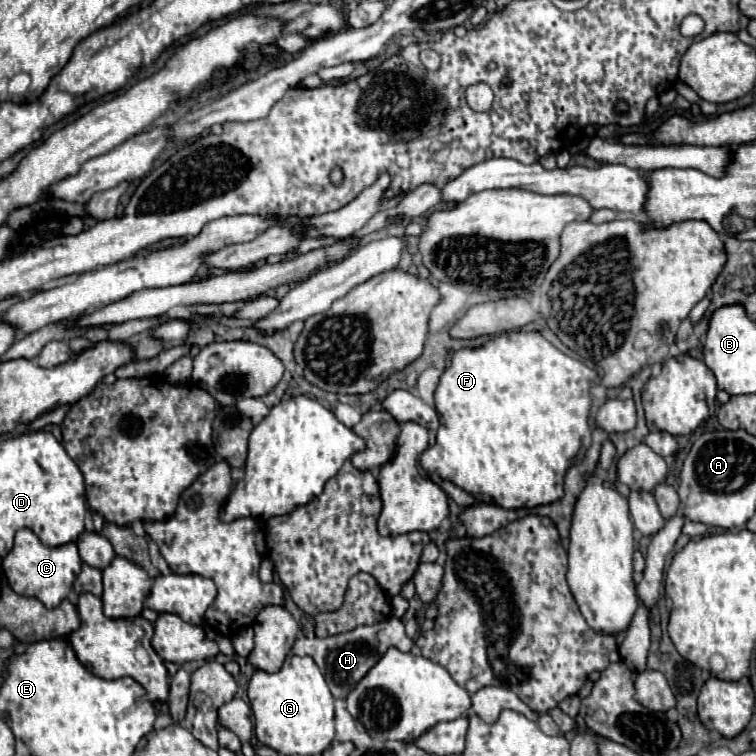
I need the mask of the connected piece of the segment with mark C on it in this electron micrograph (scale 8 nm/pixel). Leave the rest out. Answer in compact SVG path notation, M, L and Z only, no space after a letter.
M19 529L15 533L15 545L3 559L3 571L11 583L11 589L25 597L39 599L47 609L57 607L71 591L75 577L81 571L81 557L75 543L65 543L59 547L47 547L31 529Z

